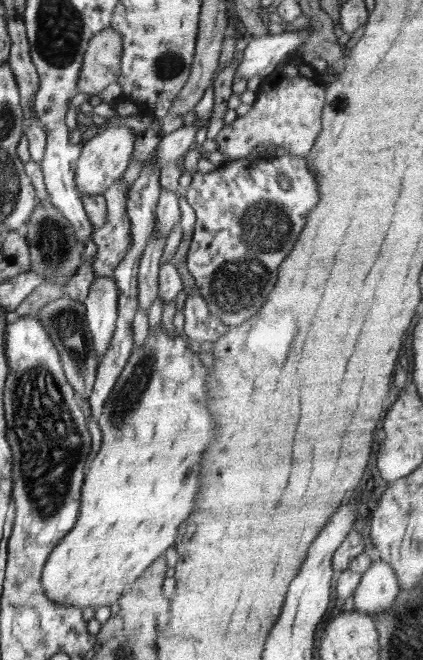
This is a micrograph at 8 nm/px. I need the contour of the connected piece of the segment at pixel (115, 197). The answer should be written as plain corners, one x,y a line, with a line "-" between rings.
121,178
103,195
107,203
108,220
94,234
98,251
92,261
92,269
96,277
112,277
116,266
132,245
130,220
126,213
129,189
122,189
120,185

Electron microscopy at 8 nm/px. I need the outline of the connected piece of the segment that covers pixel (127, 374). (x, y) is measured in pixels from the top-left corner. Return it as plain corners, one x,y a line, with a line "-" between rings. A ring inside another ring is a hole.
163,323
158,324
156,331
149,331
147,339
142,346
133,346
132,355
129,356
128,362
124,366
124,370
120,373
112,392
104,409
100,413
98,427
102,432
102,444
100,449
86,468
85,477
83,478
82,490
80,493
80,508
78,518
74,527
68,531
68,534
58,541
58,544
52,549
52,553
48,555
48,560
44,565
42,577
40,577
44,592
54,604
62,604
62,606
70,606
70,608
102,608
109,606
112,602
118,601
121,594
128,590
135,580
154,562
158,557
164,555
166,549
172,545
178,536
178,527
182,521
186,520
192,512
192,502
196,498
196,490
198,490
198,462
200,462
200,454
202,450
210,444
210,440
214,438
214,424
212,418
208,416
208,408
204,408
204,398
206,398
206,379
210,368
207,368
198,352
194,352
189,348
189,344
196,344
185,339
186,336
170,336
165,331

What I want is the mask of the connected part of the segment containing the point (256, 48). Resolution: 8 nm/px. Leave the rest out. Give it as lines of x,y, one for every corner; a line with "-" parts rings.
312,28
292,32
273,29
268,35
251,38
243,50
244,57
238,65
237,72
242,78
248,79
262,74
266,68
280,66
280,60
288,56
292,50
296,50
310,35

